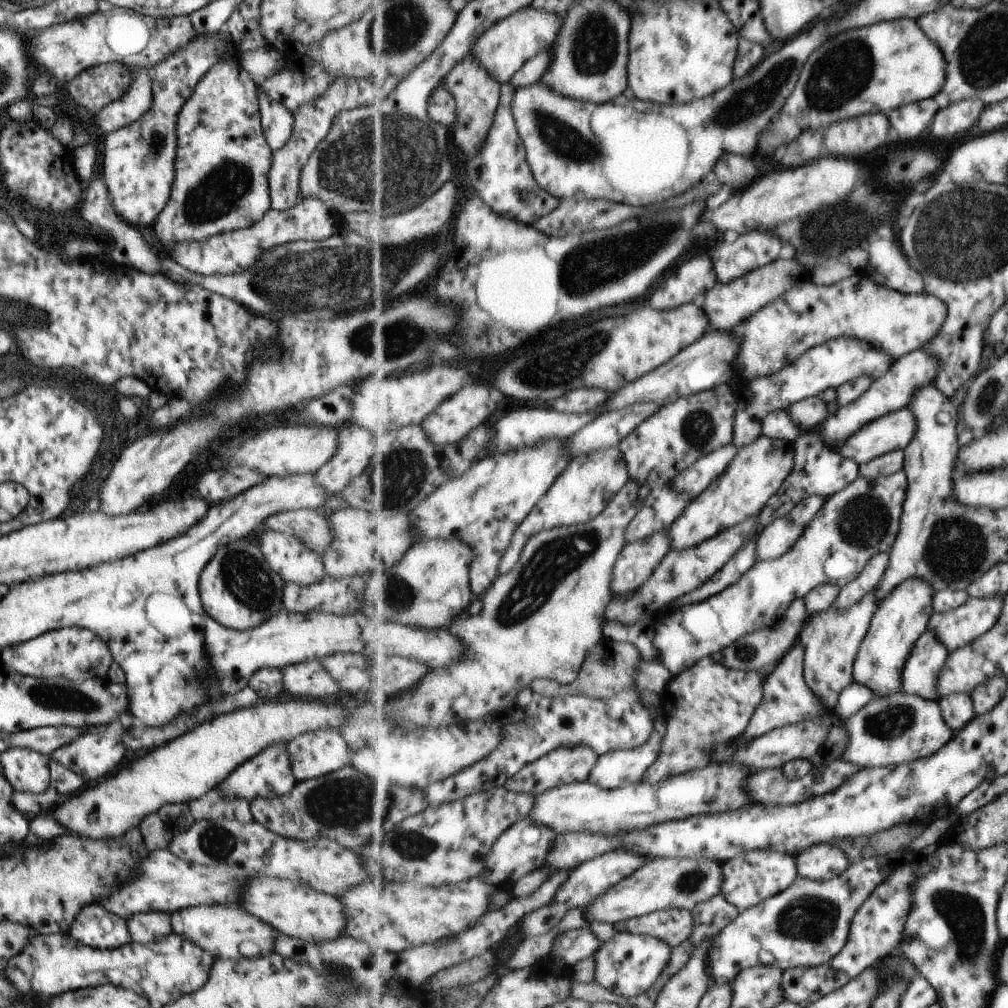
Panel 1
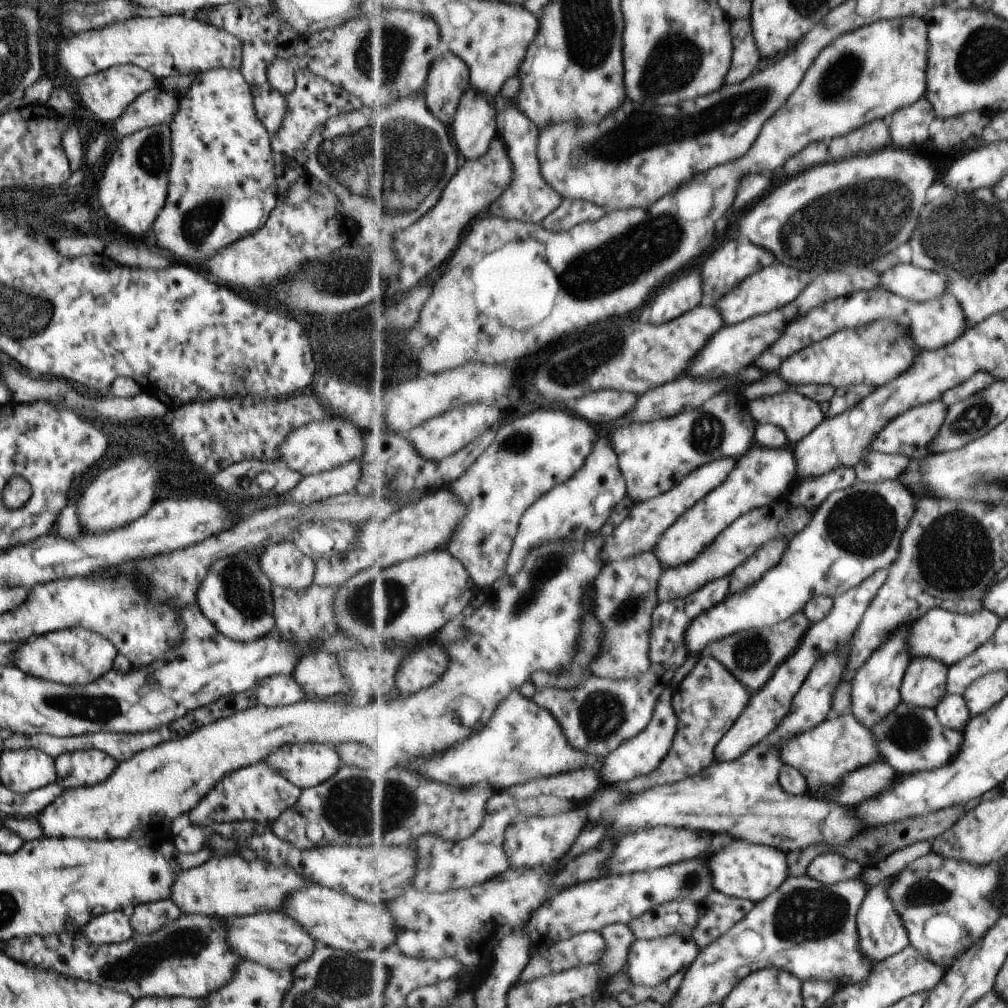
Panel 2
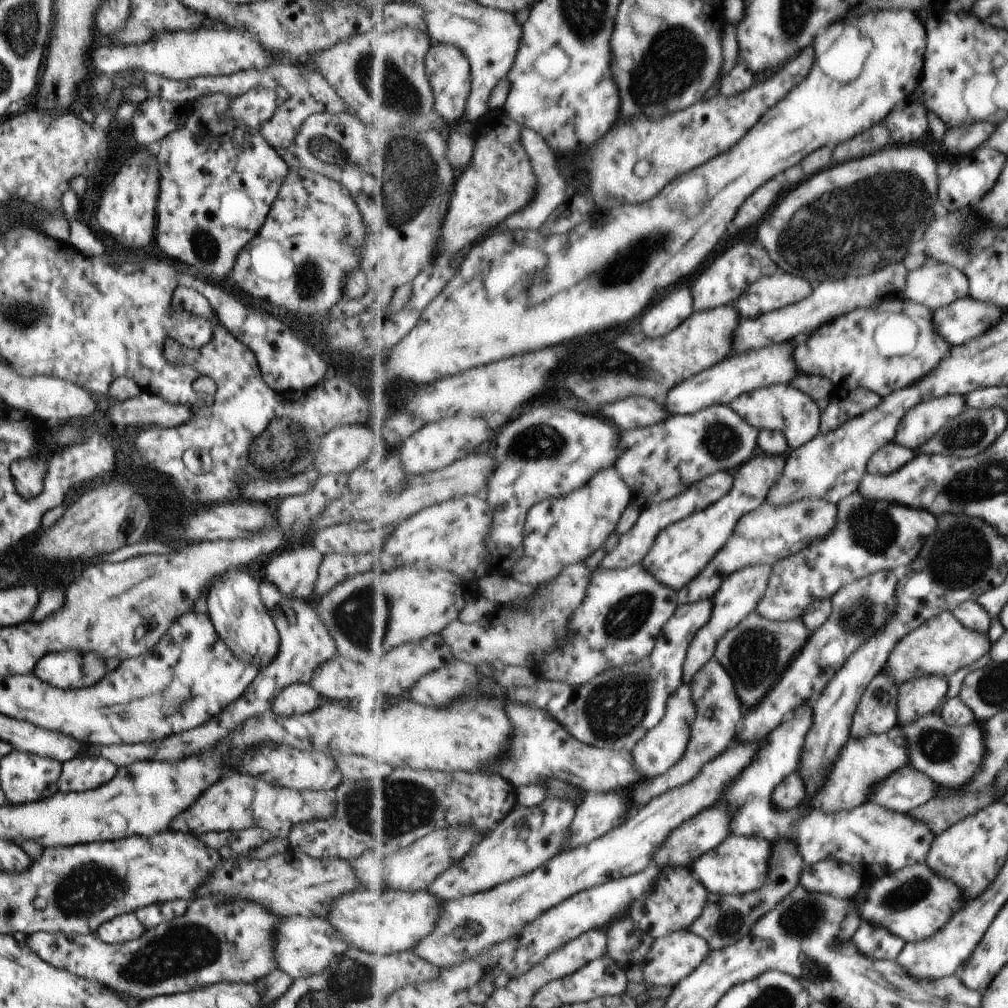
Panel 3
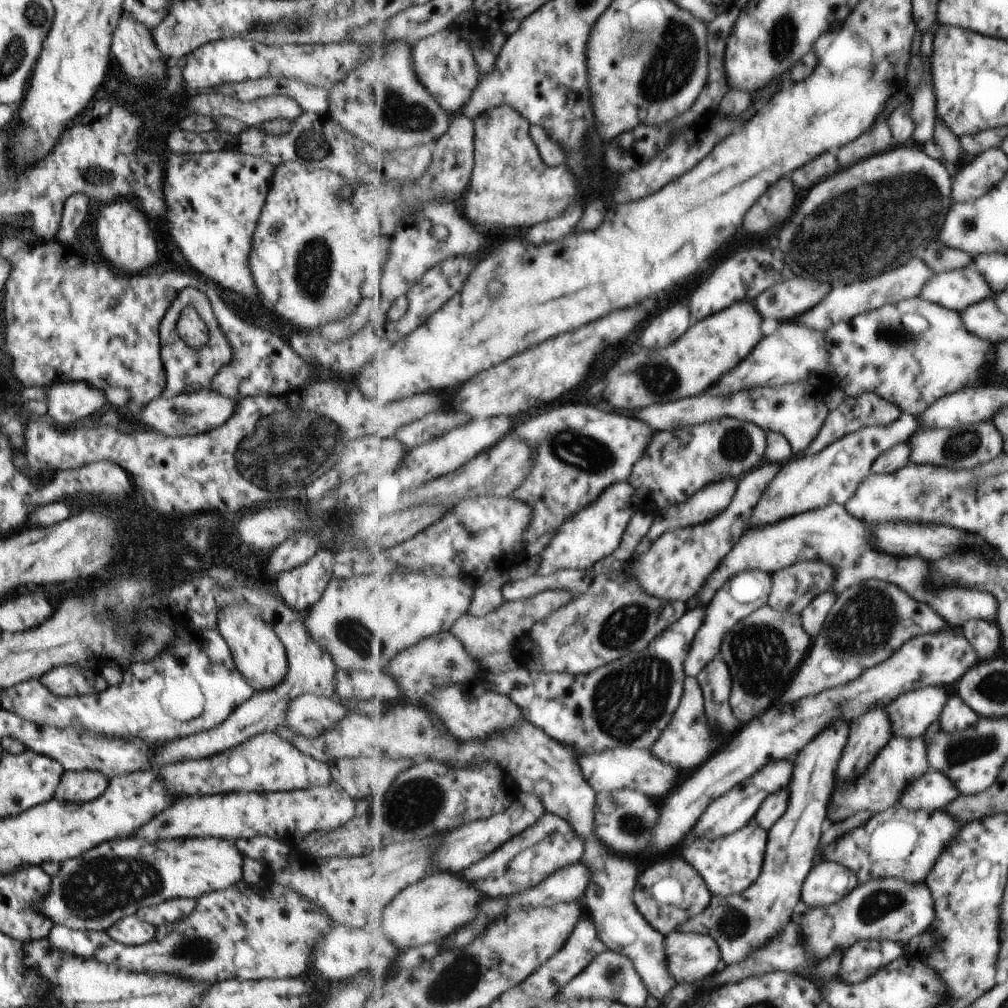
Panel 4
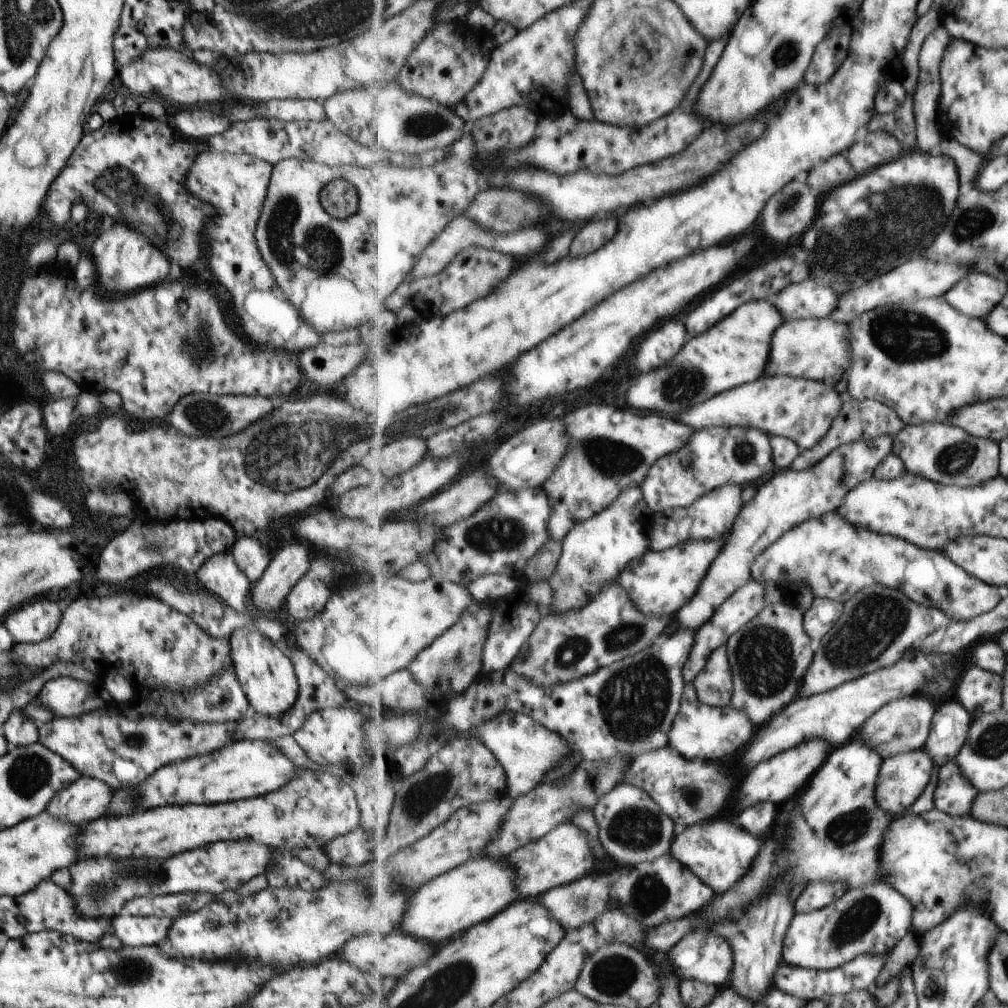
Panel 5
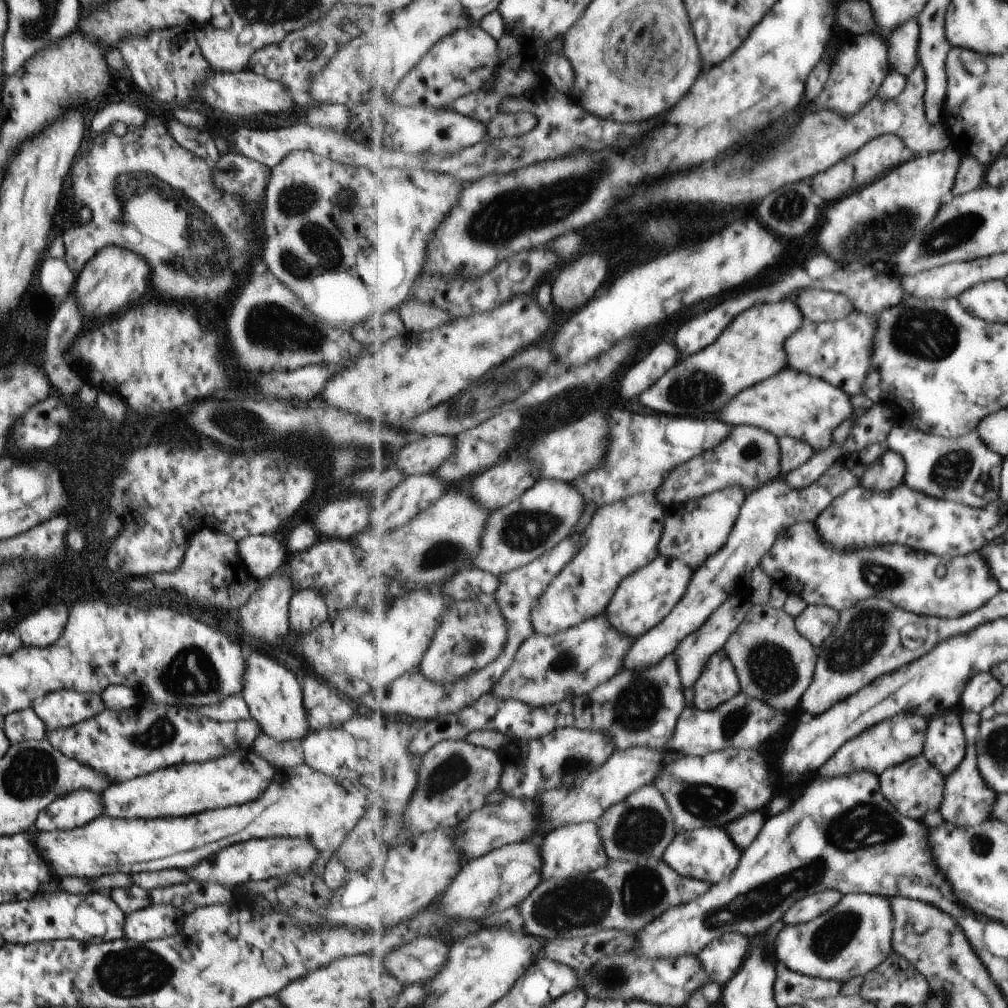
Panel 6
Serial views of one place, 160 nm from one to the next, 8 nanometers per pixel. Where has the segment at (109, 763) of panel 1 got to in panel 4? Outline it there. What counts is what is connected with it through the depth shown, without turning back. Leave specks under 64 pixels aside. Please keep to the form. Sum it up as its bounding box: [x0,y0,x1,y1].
[53,771,108,803]

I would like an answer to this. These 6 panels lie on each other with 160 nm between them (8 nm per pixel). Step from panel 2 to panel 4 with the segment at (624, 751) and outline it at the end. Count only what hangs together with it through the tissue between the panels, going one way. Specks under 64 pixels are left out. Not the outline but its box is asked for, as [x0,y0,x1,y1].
[651,677,725,770]

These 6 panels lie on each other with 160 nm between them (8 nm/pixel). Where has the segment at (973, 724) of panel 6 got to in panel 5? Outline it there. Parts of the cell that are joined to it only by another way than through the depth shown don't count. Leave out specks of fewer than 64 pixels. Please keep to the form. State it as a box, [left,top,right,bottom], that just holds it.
[933,760,980,816]

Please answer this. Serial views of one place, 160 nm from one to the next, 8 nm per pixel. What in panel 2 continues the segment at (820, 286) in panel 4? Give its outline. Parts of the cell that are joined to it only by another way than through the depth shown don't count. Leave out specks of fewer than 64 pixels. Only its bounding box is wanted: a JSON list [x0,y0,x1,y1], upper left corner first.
[717,264,811,325]

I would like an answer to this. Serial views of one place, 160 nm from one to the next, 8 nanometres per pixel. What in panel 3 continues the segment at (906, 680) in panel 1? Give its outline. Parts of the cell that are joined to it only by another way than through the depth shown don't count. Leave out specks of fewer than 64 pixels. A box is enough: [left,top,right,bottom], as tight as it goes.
[899,675,949,726]

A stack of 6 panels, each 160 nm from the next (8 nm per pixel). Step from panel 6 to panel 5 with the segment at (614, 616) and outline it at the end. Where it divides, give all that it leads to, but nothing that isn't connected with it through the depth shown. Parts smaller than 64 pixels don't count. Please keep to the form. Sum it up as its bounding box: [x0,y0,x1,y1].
[619,539,725,618]

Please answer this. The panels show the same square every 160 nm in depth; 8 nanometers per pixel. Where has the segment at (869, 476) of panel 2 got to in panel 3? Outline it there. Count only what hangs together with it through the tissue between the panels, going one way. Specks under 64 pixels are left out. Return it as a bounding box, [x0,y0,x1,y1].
[868,441,917,476]

